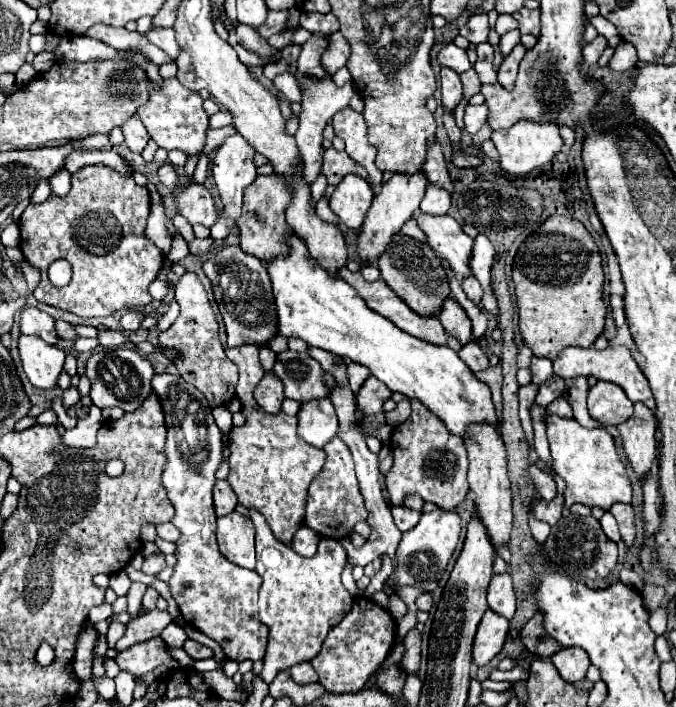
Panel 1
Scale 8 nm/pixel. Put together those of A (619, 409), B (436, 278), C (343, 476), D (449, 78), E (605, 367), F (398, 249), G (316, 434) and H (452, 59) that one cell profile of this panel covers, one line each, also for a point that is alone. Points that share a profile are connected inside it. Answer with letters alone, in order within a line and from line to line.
A
B F
C
D
E
G
H

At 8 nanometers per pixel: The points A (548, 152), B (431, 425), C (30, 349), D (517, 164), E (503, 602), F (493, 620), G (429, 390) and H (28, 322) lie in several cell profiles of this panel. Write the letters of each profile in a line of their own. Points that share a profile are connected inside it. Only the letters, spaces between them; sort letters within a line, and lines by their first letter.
A D
B
C
E
F
G
H

